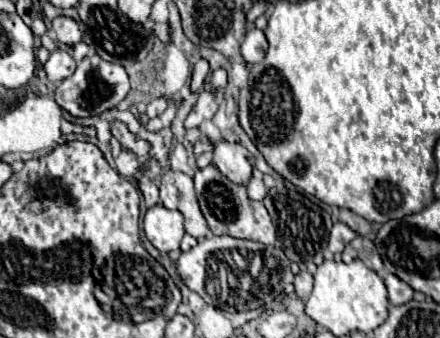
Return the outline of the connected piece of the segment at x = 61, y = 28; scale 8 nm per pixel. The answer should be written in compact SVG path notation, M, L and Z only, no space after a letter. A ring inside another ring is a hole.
M56 16L52 20L52 30L56 32L58 42L64 46L74 46L76 42L82 40L82 32L80 32L76 20L72 20L68 16Z

